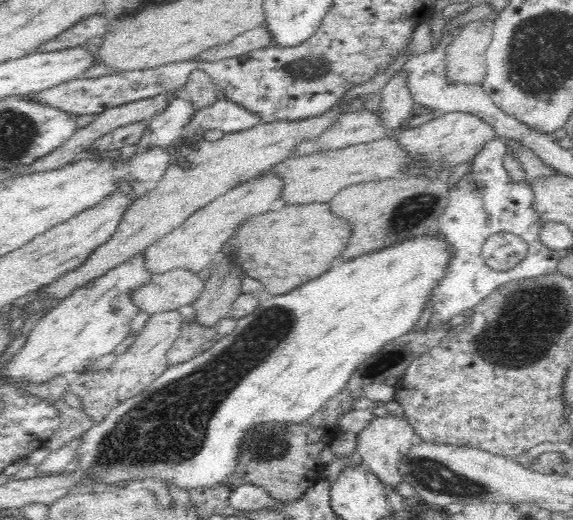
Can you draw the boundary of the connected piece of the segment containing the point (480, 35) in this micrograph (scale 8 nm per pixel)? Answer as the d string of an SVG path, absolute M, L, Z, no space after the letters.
M487 17L466 23L447 47L449 82L478 84L487 71L485 52L493 37L494 22Z

